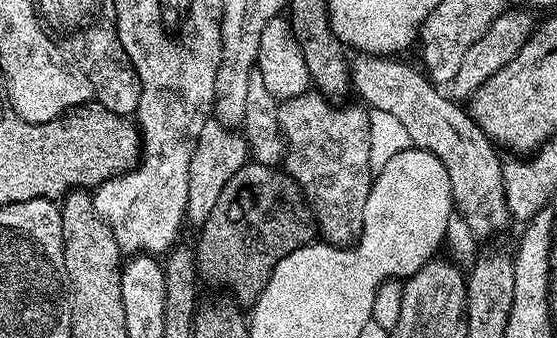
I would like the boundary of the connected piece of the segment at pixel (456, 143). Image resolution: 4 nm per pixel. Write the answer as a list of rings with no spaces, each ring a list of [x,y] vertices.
[[[358,53],[350,59],[350,81],[353,90],[358,91],[358,95],[363,104],[367,108],[383,111],[384,113],[392,113],[392,117],[396,117],[404,125],[404,129],[408,132],[408,137],[410,138],[411,144],[419,151],[430,151],[438,160],[440,165],[444,165],[444,169],[448,173],[448,181],[450,182],[450,192],[454,198],[454,205],[456,211],[467,219],[468,225],[471,226],[472,233],[477,237],[483,237],[483,235],[490,235],[493,233],[497,227],[502,227],[506,222],[511,222],[512,216],[508,205],[506,204],[506,194],[504,193],[504,185],[502,184],[502,164],[503,162],[498,159],[498,154],[500,154],[499,148],[485,135],[484,132],[476,125],[476,121],[471,117],[469,110],[465,106],[459,105],[449,94],[441,95],[439,88],[435,84],[431,83],[429,78],[417,66],[414,67],[410,63],[401,63],[401,58],[398,57],[383,57],[381,55],[367,55],[365,53]]]

